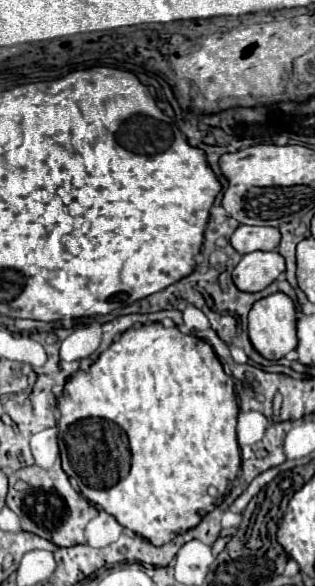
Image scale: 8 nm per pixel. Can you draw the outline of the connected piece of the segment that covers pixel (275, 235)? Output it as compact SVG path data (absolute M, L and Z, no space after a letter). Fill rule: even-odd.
M239 226L231 236L231 246L239 254L249 254L255 250L277 250L281 242L281 232L269 226Z

